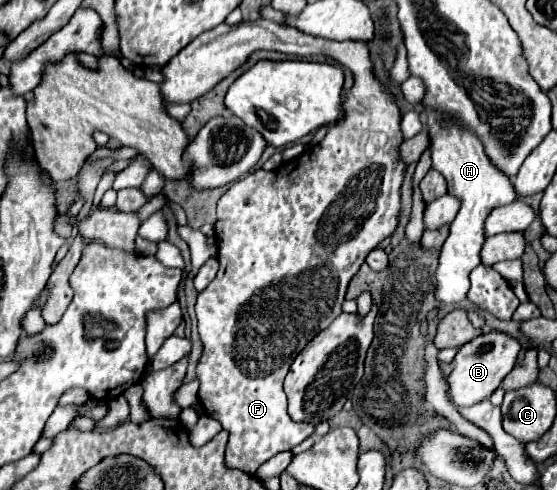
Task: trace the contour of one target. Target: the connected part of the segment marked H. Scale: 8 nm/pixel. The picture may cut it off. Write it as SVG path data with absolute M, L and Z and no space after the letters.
M426 106L426 124L432 140L432 168L444 174L448 180L448 192L462 200L460 212L450 226L450 236L446 238L440 254L440 264L436 270L436 298L446 304L462 302L470 288L470 272L480 264L480 248L484 244L484 218L492 206L502 206L516 200L512 180L498 170L484 152L484 146L476 132L466 128L460 120L448 112Z

